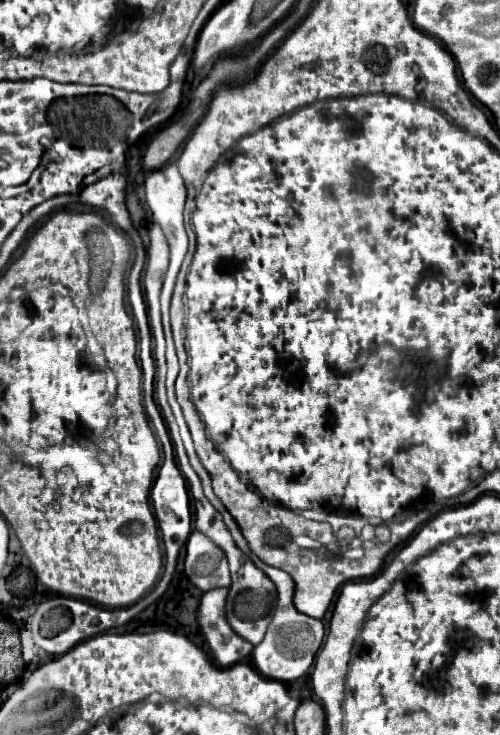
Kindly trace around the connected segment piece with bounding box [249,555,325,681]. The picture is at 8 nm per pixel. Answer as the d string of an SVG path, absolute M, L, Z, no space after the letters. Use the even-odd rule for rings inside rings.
M251 555L249 559L277 585L277 591L279 591L277 611L275 611L275 617L273 617L269 629L267 629L267 635L253 649L255 667L257 667L257 671L261 671L269 679L295 681L301 675L305 675L307 669L313 665L313 659L315 659L317 651L321 649L321 643L323 643L323 637L325 637L325 627L323 627L323 623L319 619L313 619L309 615L303 615L303 613L295 611L295 605L293 605L295 581L291 579L291 575L287 575L285 571L279 571L277 567L271 567L271 565L263 563L255 555Z

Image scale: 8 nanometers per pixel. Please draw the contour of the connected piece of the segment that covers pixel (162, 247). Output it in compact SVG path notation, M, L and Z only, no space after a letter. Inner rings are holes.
M153 225L149 229L149 249L147 249L147 267L145 267L145 297L151 305L151 309L159 309L159 291L163 287L163 275L167 273L167 263L169 263L169 247L167 247L167 237L163 231L159 231L159 225Z

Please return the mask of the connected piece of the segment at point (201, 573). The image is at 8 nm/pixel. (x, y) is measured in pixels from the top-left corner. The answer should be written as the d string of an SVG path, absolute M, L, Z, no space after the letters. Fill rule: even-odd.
M193 531L187 541L185 573L189 581L195 583L201 591L231 585L223 549L215 547L215 543L211 543L211 539L207 539L207 535L203 535L201 531Z

